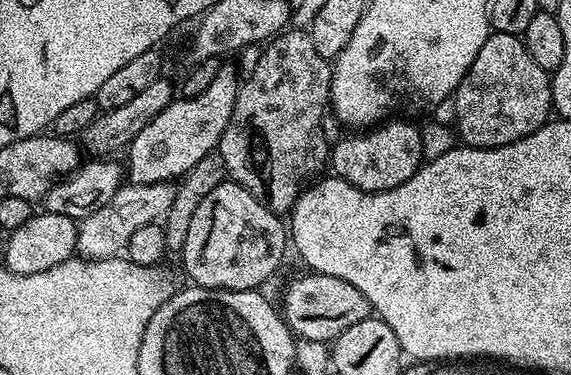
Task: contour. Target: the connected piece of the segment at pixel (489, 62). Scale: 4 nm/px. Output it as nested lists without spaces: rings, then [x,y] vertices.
[[[489,32],[486,43],[482,43],[482,51],[478,51],[470,71],[466,71],[454,98],[457,103],[454,129],[459,140],[469,149],[493,149],[514,143],[547,125],[553,112],[550,75],[545,69],[538,67],[534,59],[530,59],[523,40],[514,33]]]

